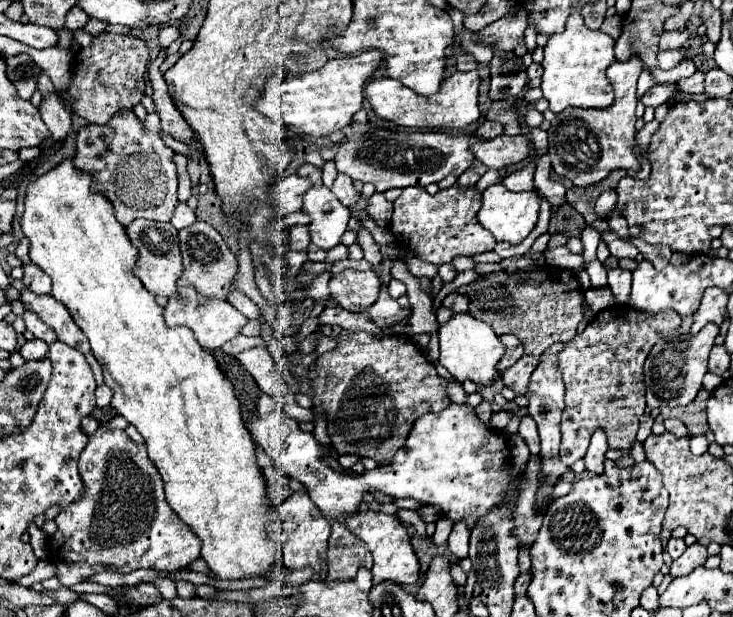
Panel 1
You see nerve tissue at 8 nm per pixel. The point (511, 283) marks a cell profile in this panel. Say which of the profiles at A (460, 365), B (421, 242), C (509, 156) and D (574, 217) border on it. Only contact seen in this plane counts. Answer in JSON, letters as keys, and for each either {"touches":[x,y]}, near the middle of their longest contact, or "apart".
{"A":{"touches":[484,323]},"B":"apart","C":"apart","D":"apart"}

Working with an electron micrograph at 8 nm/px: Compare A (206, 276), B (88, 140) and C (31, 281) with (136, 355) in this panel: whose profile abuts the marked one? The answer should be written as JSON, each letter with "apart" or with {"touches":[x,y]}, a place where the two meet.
{"A":"apart","B":{"touches":[98,192]},"C":{"touches":[46,273]}}

